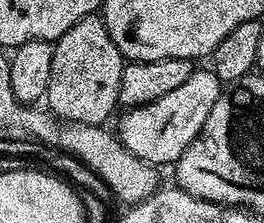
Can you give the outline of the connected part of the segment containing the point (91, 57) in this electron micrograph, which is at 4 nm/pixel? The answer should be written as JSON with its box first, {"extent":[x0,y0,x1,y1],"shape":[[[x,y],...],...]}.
{"extent":[46,16,126,125],"shape":[[[89,16],[74,24],[70,32],[56,39],[52,51],[54,60],[46,95],[47,109],[65,122],[105,125],[109,121],[107,118],[118,110],[126,59],[118,52],[114,40],[110,40],[103,17]]]}

